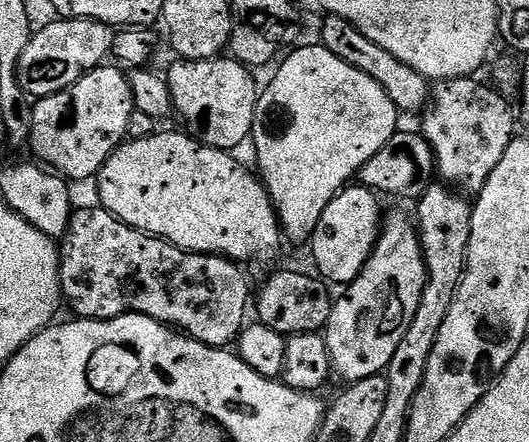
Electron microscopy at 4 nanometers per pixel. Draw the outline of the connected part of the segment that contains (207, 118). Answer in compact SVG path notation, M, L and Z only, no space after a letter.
M233 57L216 59L179 58L164 78L170 86L177 118L186 122L185 130L206 147L233 152L251 138L256 117L260 83L253 79L251 68Z

